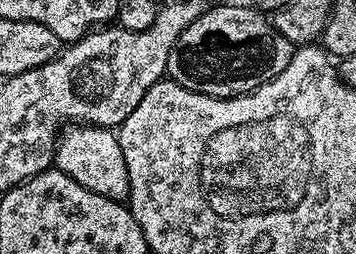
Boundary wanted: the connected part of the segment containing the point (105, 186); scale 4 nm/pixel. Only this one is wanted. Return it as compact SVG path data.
M81 124L68 128L55 146L53 165L69 175L69 179L81 183L81 187L97 195L105 195L105 199L126 202L131 196L129 167L125 167L125 155L121 155L121 143L114 128L102 129L99 125Z

